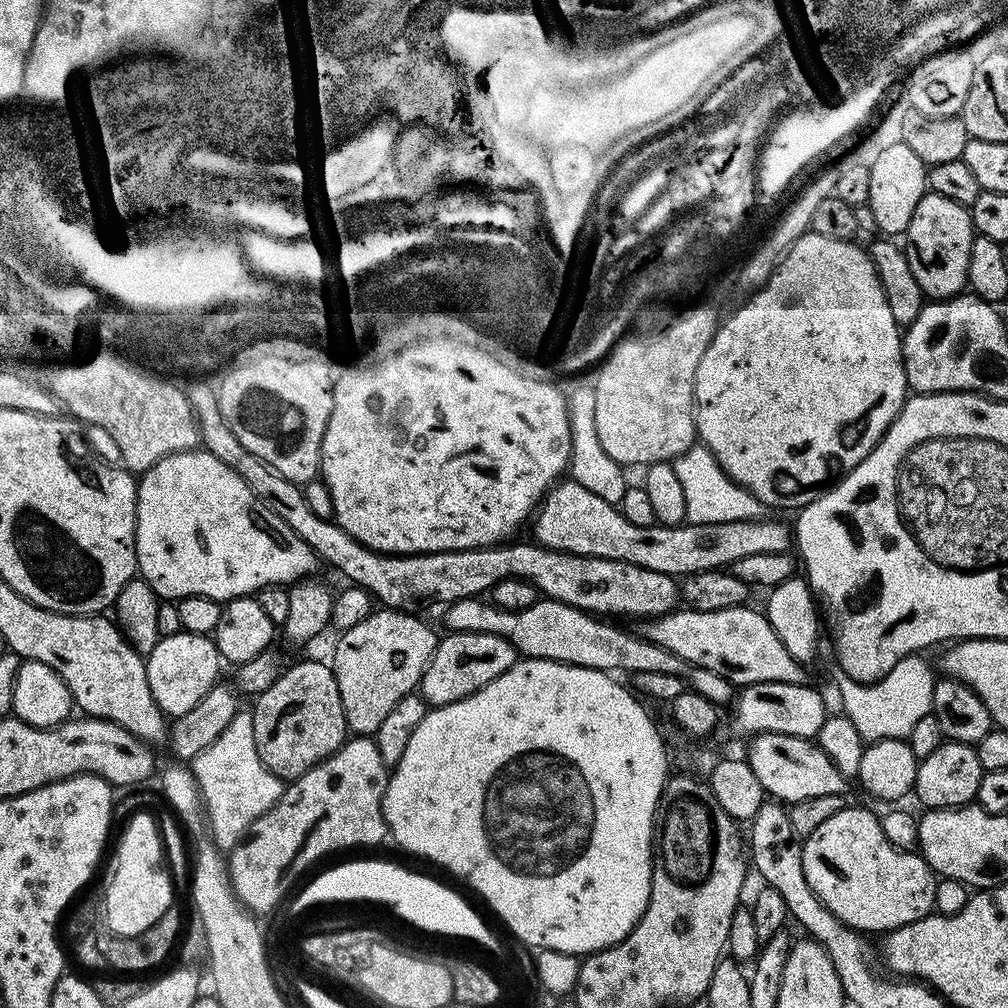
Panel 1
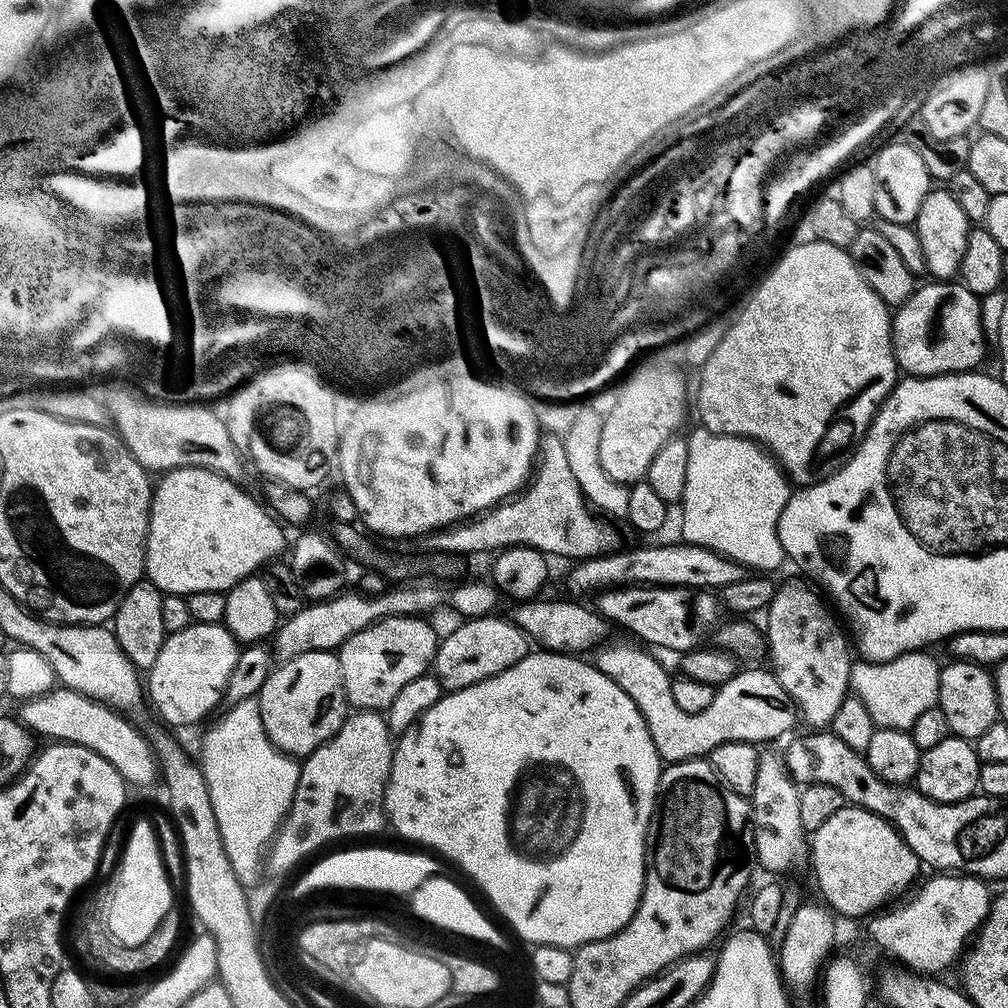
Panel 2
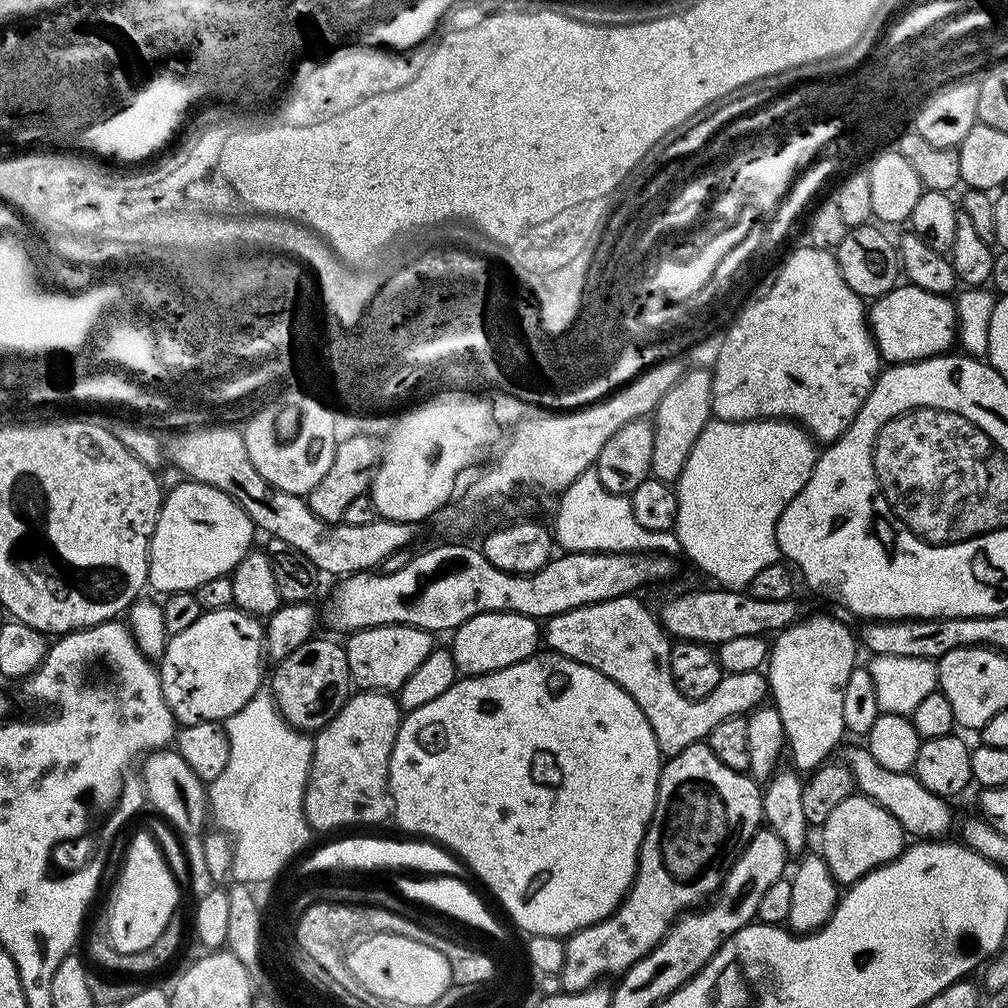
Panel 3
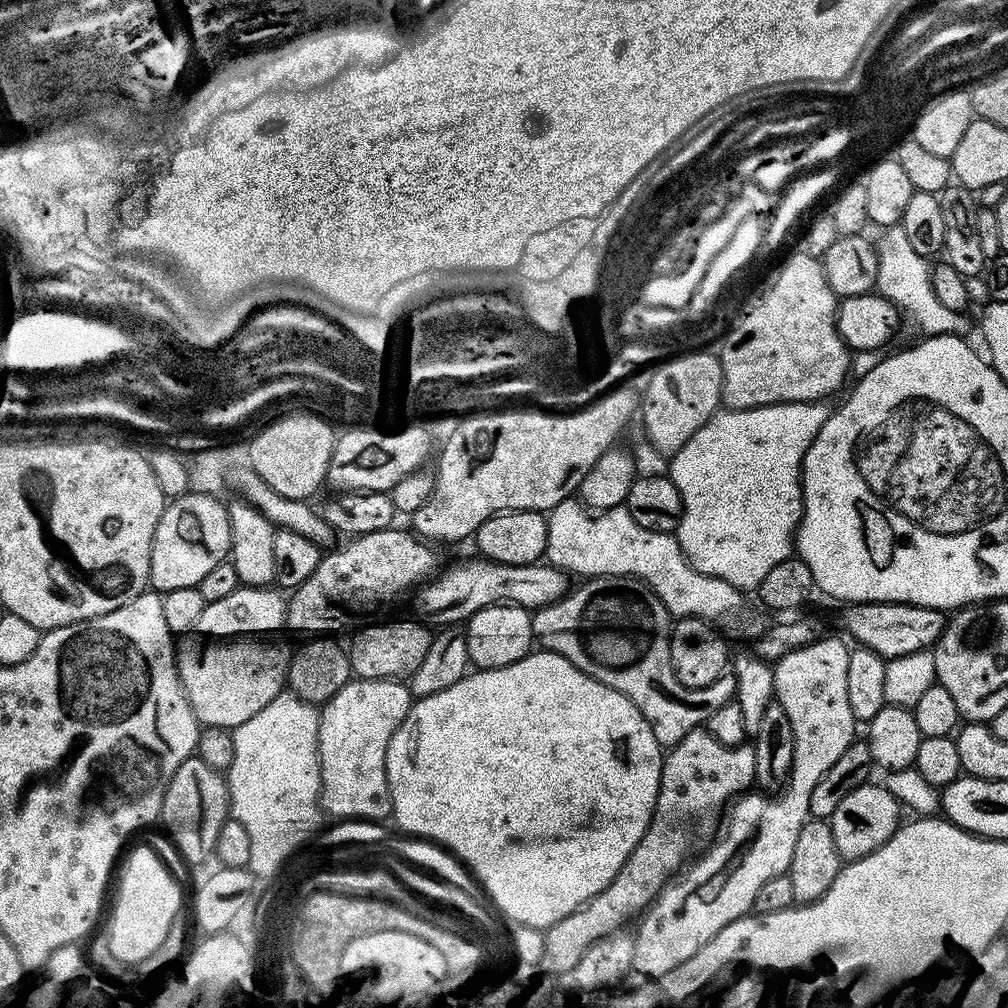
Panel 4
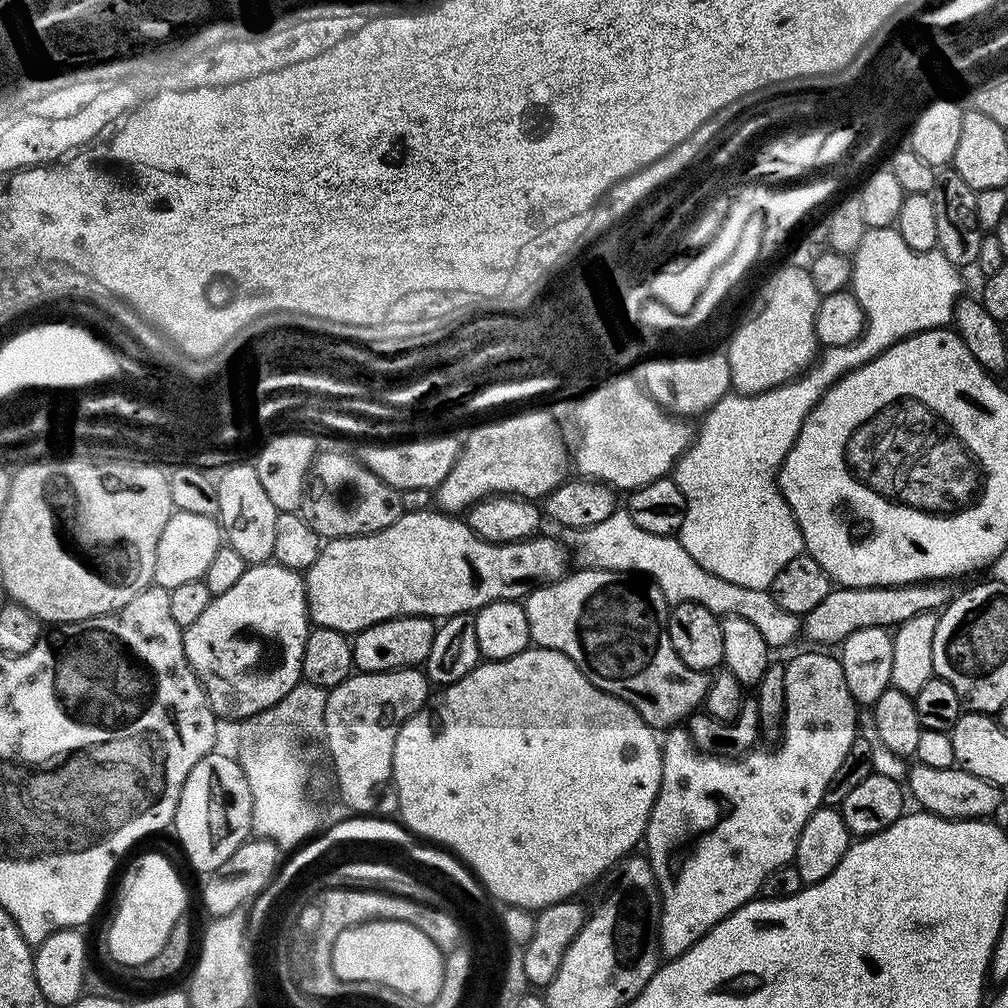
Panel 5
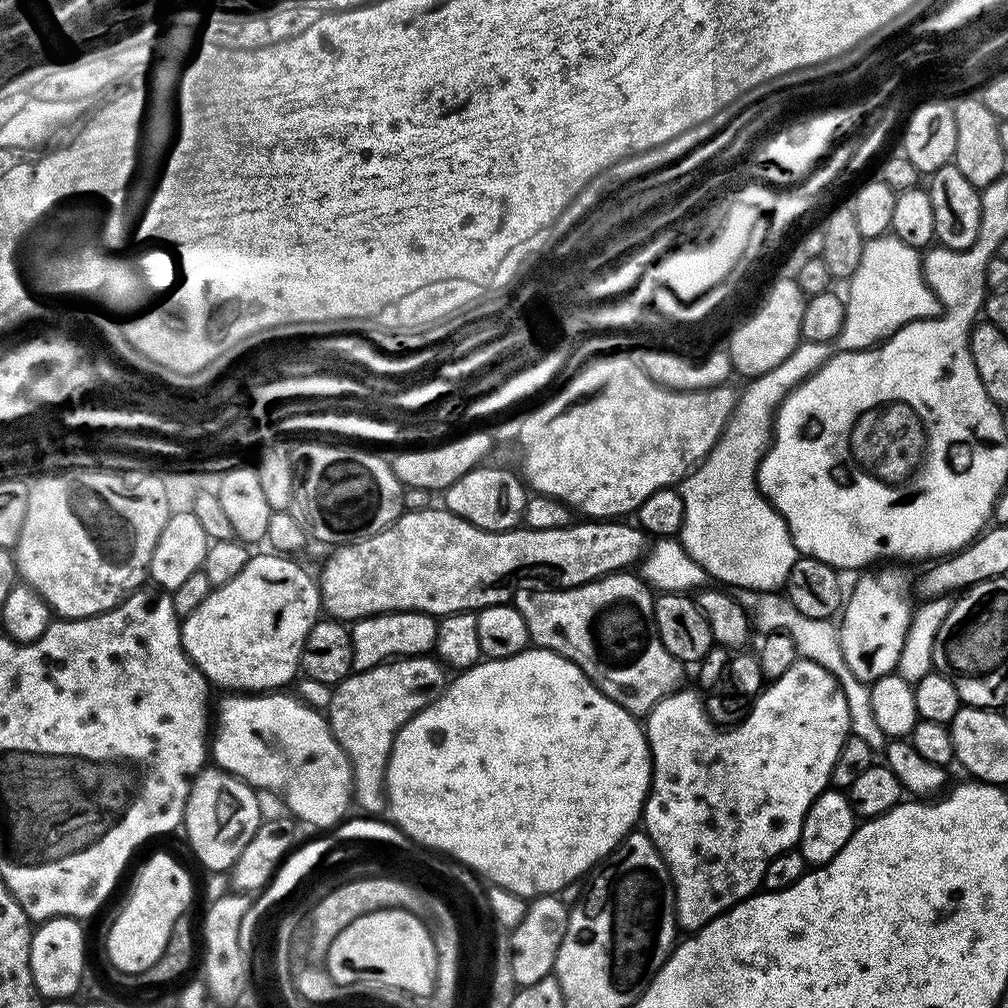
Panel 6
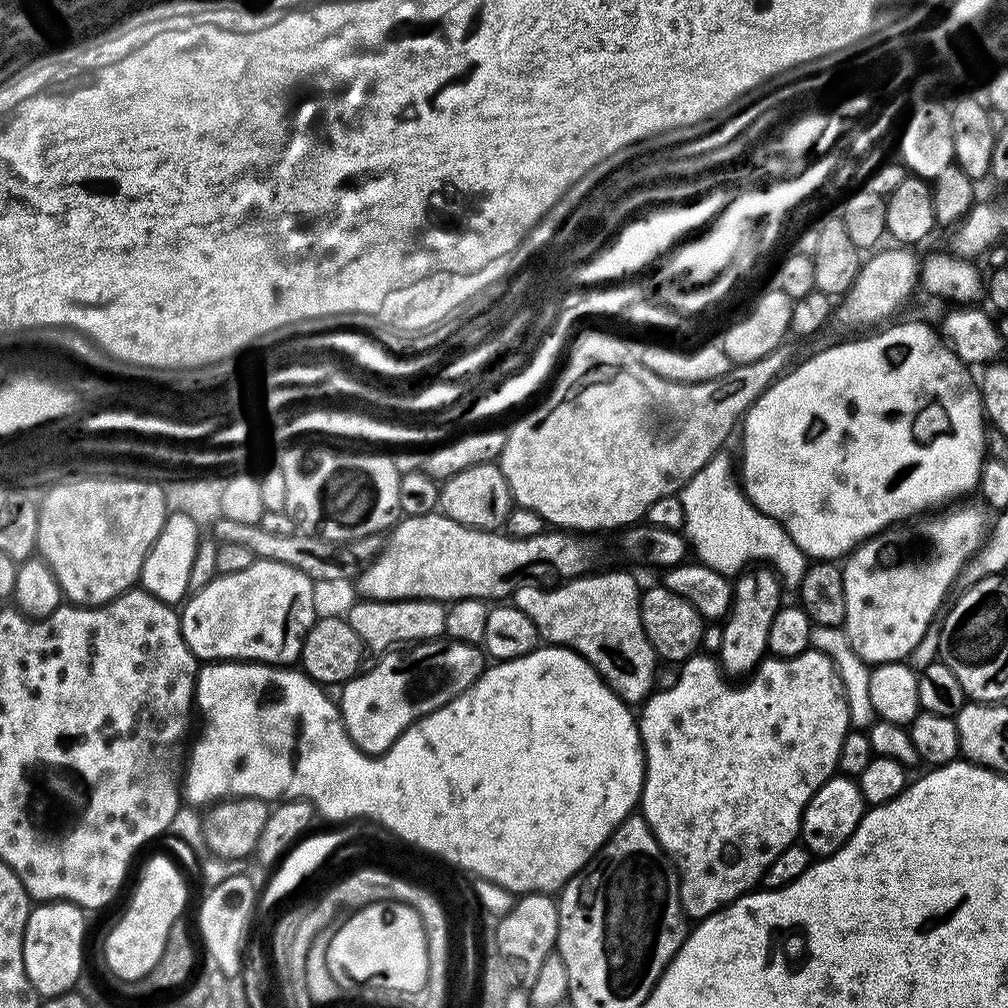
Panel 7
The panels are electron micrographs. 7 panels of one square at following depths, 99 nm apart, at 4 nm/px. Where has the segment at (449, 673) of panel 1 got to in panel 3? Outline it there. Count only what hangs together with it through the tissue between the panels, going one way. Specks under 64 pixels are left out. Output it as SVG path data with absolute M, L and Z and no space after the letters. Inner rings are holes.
M483 612L455 629L450 639L450 651L456 663L457 673L465 677L485 676L537 655L542 644L542 628L537 620L526 614Z

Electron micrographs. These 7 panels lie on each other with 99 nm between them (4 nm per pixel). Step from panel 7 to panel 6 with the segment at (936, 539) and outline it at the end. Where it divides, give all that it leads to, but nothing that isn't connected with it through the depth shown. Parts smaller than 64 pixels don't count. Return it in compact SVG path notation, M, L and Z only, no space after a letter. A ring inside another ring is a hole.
M876 566L861 571L857 575L860 577L856 585L847 593L838 620L842 658L846 658L846 666L850 666L854 675L870 686L878 678L896 672L898 657L902 654L902 642L906 642L906 634L910 630L914 604L908 601L908 592L910 596L914 580L900 568L903 567Z

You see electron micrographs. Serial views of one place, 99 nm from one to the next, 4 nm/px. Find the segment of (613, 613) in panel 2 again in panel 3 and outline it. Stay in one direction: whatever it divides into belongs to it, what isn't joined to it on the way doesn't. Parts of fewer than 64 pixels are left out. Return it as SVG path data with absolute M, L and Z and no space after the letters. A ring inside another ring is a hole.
M708 586L701 592L684 592L676 596L664 609L659 609L660 624L669 637L677 641L688 640L691 644L719 646L734 638L751 636L767 637L768 632L778 634L783 628L801 619L799 599L769 602L767 598L754 598L747 591L719 586Z

